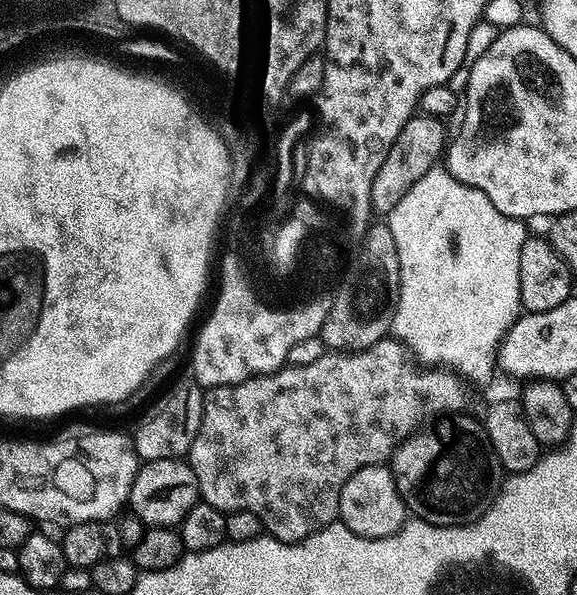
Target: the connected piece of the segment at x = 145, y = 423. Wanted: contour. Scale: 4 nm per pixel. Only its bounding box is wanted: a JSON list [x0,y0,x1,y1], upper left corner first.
[133,379,204,462]

